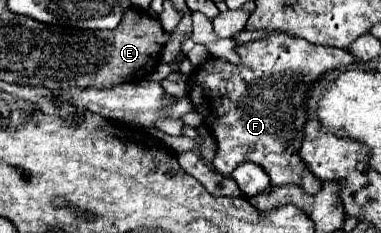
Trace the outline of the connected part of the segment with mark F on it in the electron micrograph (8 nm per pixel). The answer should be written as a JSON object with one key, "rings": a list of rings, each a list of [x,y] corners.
{"rings":[[[270,33],[264,39],[238,45],[236,51],[242,55],[240,65],[232,65],[220,57],[208,57],[200,69],[192,71],[188,81],[190,103],[196,111],[196,101],[204,101],[198,113],[216,139],[216,171],[230,175],[240,163],[252,161],[268,173],[272,185],[298,183],[308,193],[316,193],[322,183],[298,155],[302,131],[308,121],[306,97],[320,77],[336,69],[354,67],[358,63],[356,57],[348,49],[318,47],[286,33]]]}

